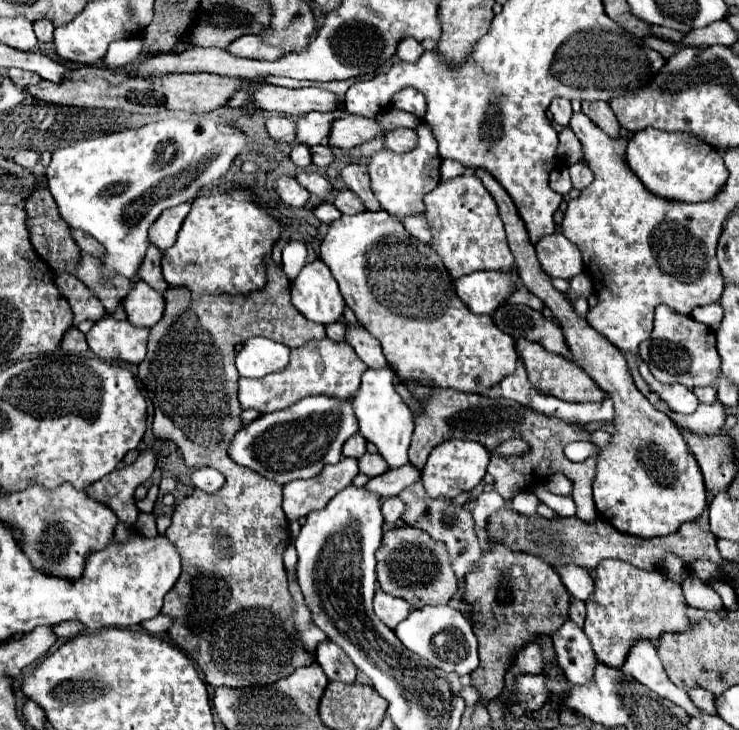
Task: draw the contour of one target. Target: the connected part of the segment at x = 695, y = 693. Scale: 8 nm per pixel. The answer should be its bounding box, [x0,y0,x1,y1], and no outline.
[688,687,716,713]

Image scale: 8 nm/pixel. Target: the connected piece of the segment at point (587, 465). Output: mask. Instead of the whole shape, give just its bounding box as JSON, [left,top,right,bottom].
[408,389,598,523]

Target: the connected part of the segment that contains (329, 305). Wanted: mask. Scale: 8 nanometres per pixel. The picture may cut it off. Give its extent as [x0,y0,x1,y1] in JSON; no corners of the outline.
[290,259,344,325]

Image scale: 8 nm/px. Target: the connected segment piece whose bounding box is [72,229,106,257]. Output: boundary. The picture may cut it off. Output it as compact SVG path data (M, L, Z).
M72 229L72 237L74 237L74 241L78 243L78 247L82 251L86 251L86 253L90 253L94 257L102 257L102 253L106 253L106 249L102 249L102 243L94 241L94 237L82 233L80 229Z

